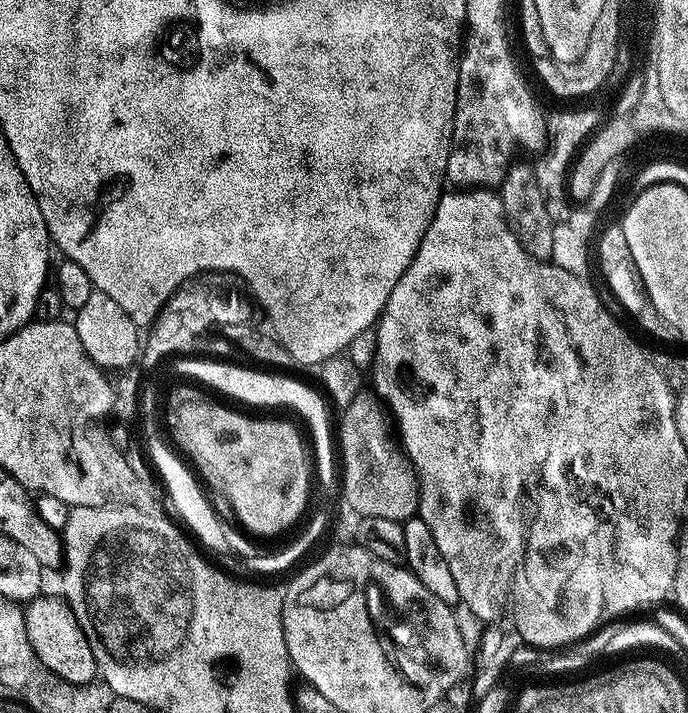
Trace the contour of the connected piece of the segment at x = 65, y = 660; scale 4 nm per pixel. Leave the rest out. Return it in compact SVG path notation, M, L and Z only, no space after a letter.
M41 594L35 600L27 601L24 629L28 631L30 646L34 646L34 654L38 654L38 658L56 676L66 678L66 682L71 684L91 684L98 673L90 642L86 642L86 634L82 634L82 626L78 626L78 618L74 618L74 610L70 610L68 601L56 596Z

